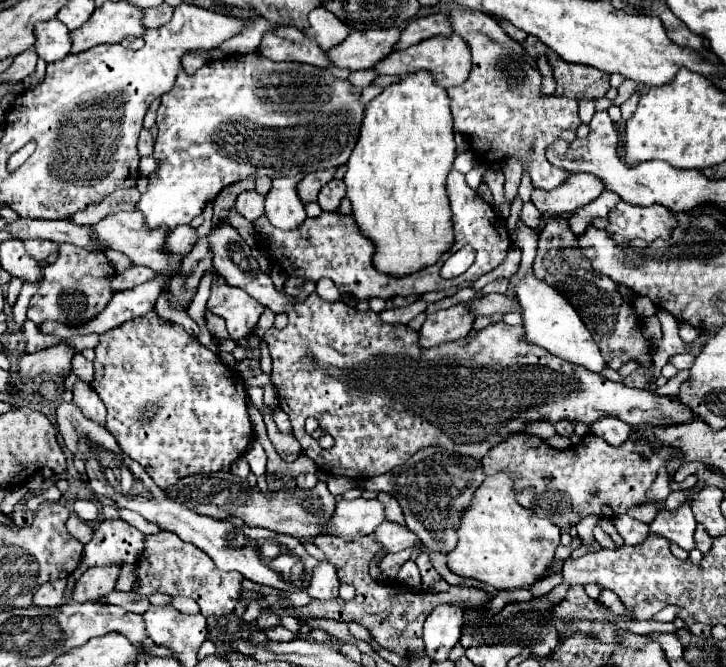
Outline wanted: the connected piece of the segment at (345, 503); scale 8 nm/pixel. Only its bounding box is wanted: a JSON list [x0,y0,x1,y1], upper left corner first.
[327,500,385,540]

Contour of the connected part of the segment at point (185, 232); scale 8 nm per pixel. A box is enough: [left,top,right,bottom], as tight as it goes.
[167,226,197,256]

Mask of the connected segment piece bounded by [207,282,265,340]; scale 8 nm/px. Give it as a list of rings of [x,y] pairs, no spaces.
[[[215,282],[211,286],[211,298],[207,302],[207,310],[225,318],[227,330],[233,340],[245,338],[255,328],[259,316],[263,314],[263,306],[247,296],[243,290]]]

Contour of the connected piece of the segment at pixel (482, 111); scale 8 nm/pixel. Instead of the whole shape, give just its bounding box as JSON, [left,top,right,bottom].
[447,10,581,190]

